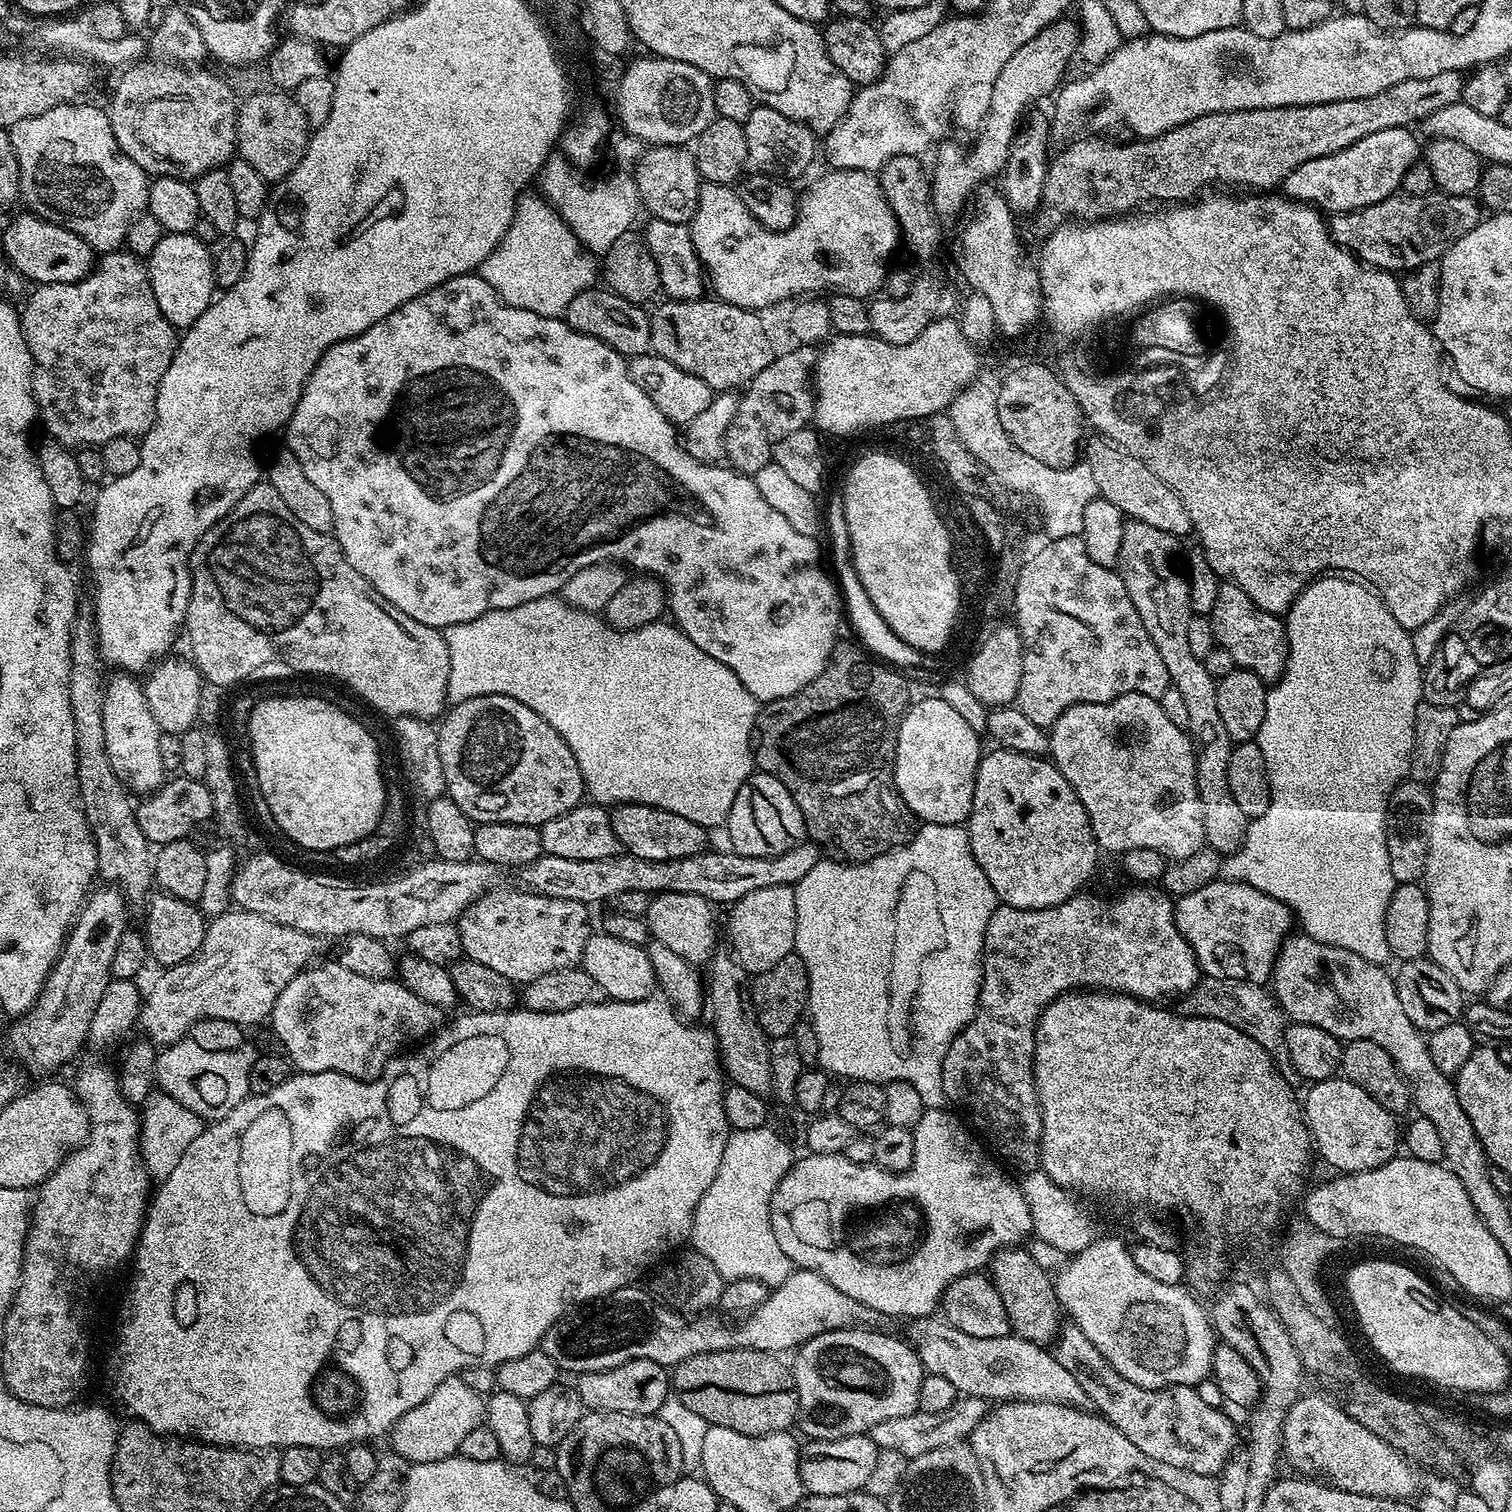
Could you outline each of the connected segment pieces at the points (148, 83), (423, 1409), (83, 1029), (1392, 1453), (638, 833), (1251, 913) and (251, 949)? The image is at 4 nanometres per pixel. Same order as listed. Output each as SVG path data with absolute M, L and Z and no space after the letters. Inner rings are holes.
M165 7L162 26L151 29L150 35L146 55L119 73L112 105L106 108L108 120L120 149L149 177L178 176L192 182L233 159L238 96L236 100L231 83L200 65L208 47L183 8ZM148 148L160 160L148 160Z
M458 1378L444 1380L426 1402L418 1402L414 1410L406 1410L406 1414L398 1418L390 1433L392 1448L402 1459L408 1460L409 1465L448 1460L459 1453L464 1435L485 1420L485 1397L470 1390L470 1386Z
M103 886L93 889L80 909L79 915L73 921L73 925L65 939L65 945L61 949L60 957L56 961L52 972L48 975L44 984L44 991L32 1008L19 1017L10 1030L12 1046L16 1049L17 1056L30 1072L42 1076L62 1067L66 1061L72 1059L76 1052L87 1043L90 1022L93 1021L94 1011L98 1008L102 994L111 980L112 962L115 947L122 938L122 934L128 930L128 903L120 890L114 886Z
M1301 1395L1284 1414L1282 1448L1288 1451L1294 1463L1301 1465L1304 1471L1301 1473L1321 1472L1328 1476L1324 1478L1329 1485L1354 1494L1387 1496L1389 1500L1403 1501L1415 1497L1421 1491L1420 1476L1408 1457L1376 1434L1366 1432L1364 1426L1345 1419L1343 1409L1325 1396Z
M618 804L611 809L610 815L616 843L630 856L654 862L681 860L697 856L709 847L704 824L690 822L690 818L682 818L682 814L670 814L670 810L645 804Z
M1223 878L1211 880L1206 886L1179 897L1174 907L1178 930L1194 950L1196 961L1199 962L1201 973L1204 976L1248 981L1263 986L1271 981L1272 970L1276 966L1276 957L1279 956L1280 948L1290 935L1288 927L1294 924L1291 908L1270 898L1270 894L1262 894L1262 890L1254 890L1254 886L1243 884L1240 880Z
M229 910L221 914L221 916L213 916L211 917L210 923L205 927L202 946L196 951L196 955L191 956L186 962L175 964L173 968L163 969L159 973L161 976L153 982L152 989L146 992L140 1009L139 1027L141 1029L144 1027L143 1035L151 1040L153 1044L167 1046L169 1044L177 1044L178 1041L185 1039L191 1033L194 1021L201 1020L202 1018L226 1018L226 1022L234 1022L241 1026L260 1024L263 1020L265 1023L272 1015L272 1007L278 998L278 994L282 994L282 990L286 990L286 986L290 986L292 979L317 959L317 957L315 958L316 944L318 944L317 937L306 934L302 930L294 930L282 922L274 922L262 914L254 914L253 912L245 912L243 910Z

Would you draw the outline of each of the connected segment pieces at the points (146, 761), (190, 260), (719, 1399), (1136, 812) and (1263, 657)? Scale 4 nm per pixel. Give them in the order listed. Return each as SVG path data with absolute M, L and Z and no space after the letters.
M116 674L113 680L111 677L107 681L102 718L106 730L106 754L116 777L133 793L151 794L158 791L166 783L158 750L161 730L158 722L154 722L154 714L150 714L141 681L135 675Z
M191 232L167 233L162 238L162 242L158 242L158 246L154 246L152 255L147 257L148 277L150 278L150 286L154 290L154 299L158 302L158 310L162 310L166 322L170 322L173 328L188 329L194 322L198 322L198 318L202 318L202 314L206 314L206 310L212 305L214 293L218 288L213 259L214 256L210 248L200 242L199 238Z
M712 1385L701 1386L698 1390L686 1390L682 1393L682 1399L687 1409L704 1418L711 1427L738 1430L738 1434L747 1436L787 1432L797 1423L800 1415L800 1403L792 1390L774 1394L738 1394L734 1390L722 1390Z
M1131 692L1125 696L1114 698L1110 702L1070 706L1057 718L1050 729L1050 759L1060 773L1064 775L1066 782L1070 782L1074 794L1078 794L1078 798L1090 818L1090 826L1096 843L1103 851L1105 848L1108 852L1119 854L1125 852L1127 848L1149 848L1150 850L1158 850L1158 854L1162 854L1165 861L1175 862L1182 858L1190 858L1190 854L1194 854L1194 850L1205 847L1202 802L1198 798L1198 790L1196 789L1194 745L1185 729L1174 726L1174 722L1170 722L1170 718L1166 718L1166 713L1163 712L1159 700L1150 698L1146 694Z
M1224 582L1218 590L1210 619L1217 645L1230 650L1230 658L1234 658L1237 668L1258 674L1258 678L1265 682L1279 680L1288 661L1288 629L1277 613L1264 612L1246 594L1246 590Z

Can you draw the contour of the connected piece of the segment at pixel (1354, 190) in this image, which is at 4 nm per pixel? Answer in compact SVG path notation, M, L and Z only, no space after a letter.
M1408 128L1378 130L1378 134L1370 134L1344 150L1302 162L1298 170L1285 178L1283 195L1303 204L1315 205L1328 214L1356 212L1374 202L1382 202L1400 188L1402 174L1417 163L1416 140L1410 133Z

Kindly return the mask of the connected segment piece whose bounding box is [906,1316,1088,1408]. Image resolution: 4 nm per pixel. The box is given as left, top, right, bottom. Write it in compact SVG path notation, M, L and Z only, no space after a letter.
M918 1316L909 1319L907 1324L907 1343L919 1354L925 1373L946 1378L960 1396L983 1396L988 1402L1045 1400L1071 1404L1073 1408L1084 1408L1088 1404L1086 1390L1078 1386L1078 1378L1065 1370L1051 1351L1026 1338L1015 1334L1002 1338L974 1338L932 1316Z

